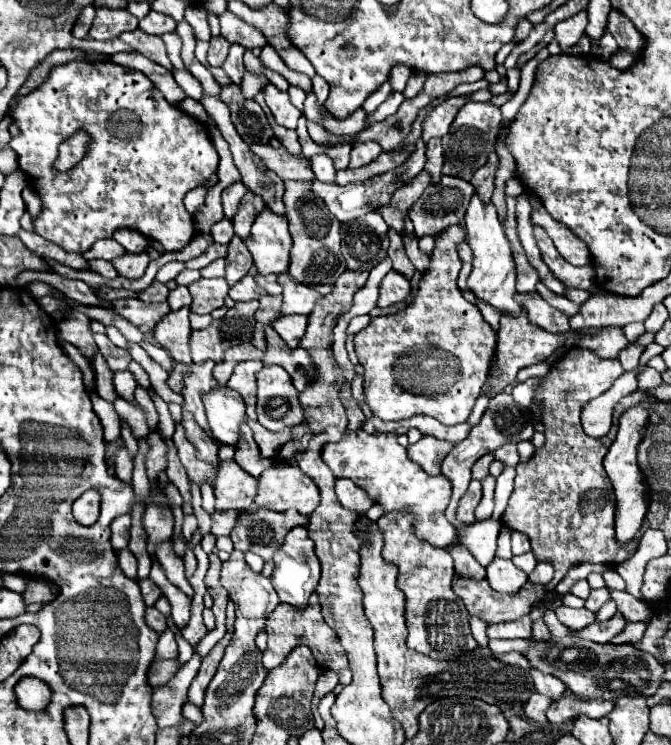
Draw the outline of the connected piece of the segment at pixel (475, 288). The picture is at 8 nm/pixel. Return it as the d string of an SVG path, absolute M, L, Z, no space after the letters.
M473 195L467 213L465 213L465 229L467 229L467 243L473 249L473 271L467 279L469 289L475 293L475 297L491 303L505 315L517 315L521 313L519 303L515 301L515 263L513 263L513 251L509 247L509 239L505 237L505 229L497 219L495 205L481 203L477 195Z

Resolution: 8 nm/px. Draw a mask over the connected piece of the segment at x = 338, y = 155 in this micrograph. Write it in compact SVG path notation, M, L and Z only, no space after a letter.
M333 145L333 147L319 147L319 151L327 153L333 163L335 163L335 169L345 169L349 165L349 151L351 151L351 145Z

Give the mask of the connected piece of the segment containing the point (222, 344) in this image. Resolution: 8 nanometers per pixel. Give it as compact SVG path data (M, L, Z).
M259 301L235 303L235 307L231 307L223 319L215 319L207 329L193 331L191 333L193 361L205 363L205 359L211 359L215 363L221 363L231 343L245 339L245 335L241 333L251 333L257 307Z

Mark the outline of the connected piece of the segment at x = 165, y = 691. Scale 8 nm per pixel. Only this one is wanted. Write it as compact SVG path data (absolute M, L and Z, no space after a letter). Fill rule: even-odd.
M193 655L173 677L173 681L169 681L167 685L155 689L152 695L152 712L157 717L157 726L162 729L162 725L177 726L181 725L183 715L181 715L181 707L187 701L187 689L193 681L193 677L199 671L199 663L201 659L197 655Z

